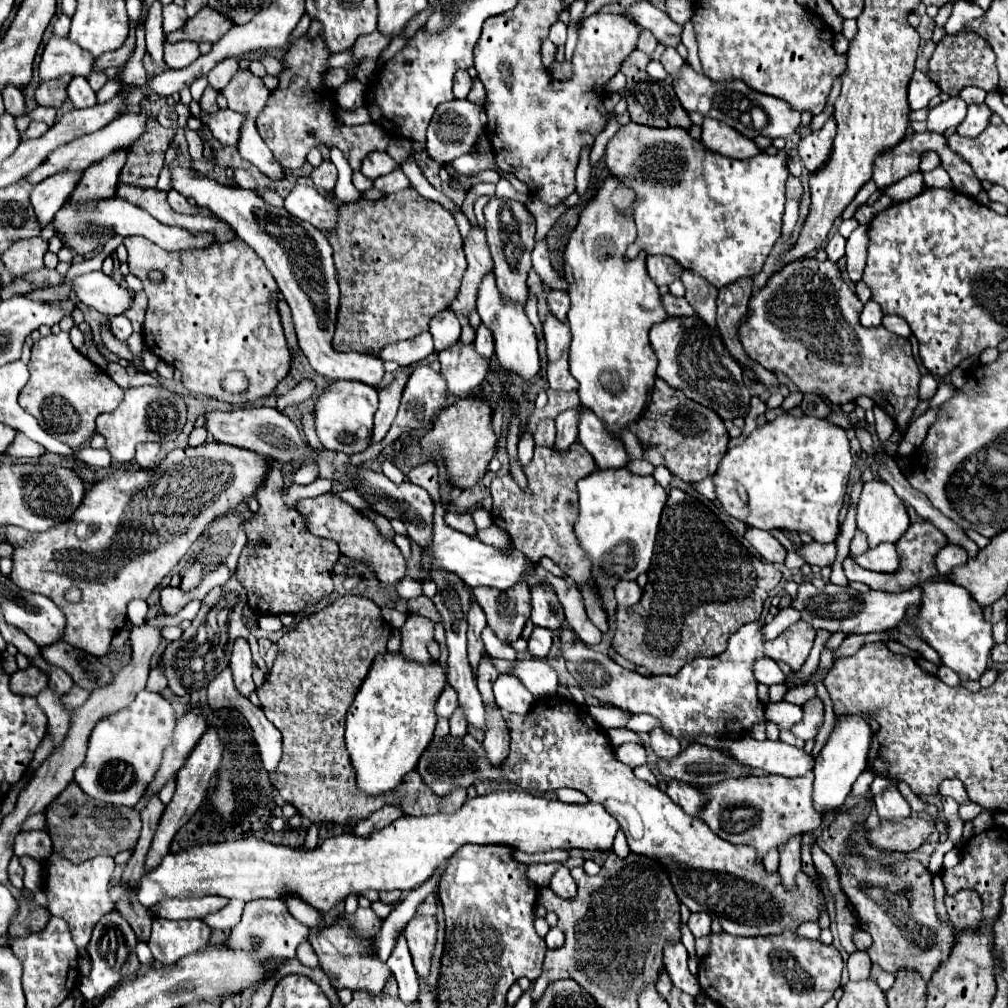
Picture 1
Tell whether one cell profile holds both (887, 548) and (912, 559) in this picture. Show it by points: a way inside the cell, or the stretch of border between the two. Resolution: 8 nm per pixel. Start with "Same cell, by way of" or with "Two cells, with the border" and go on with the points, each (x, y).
Two cells, with the border (852, 556), (866, 570), (878, 574), (897, 574), (902, 563), (902, 557), (897, 544)

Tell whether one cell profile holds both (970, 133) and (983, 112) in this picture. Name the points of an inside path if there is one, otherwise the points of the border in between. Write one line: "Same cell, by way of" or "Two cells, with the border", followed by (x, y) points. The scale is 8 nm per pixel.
Same cell, by way of (978, 129)

